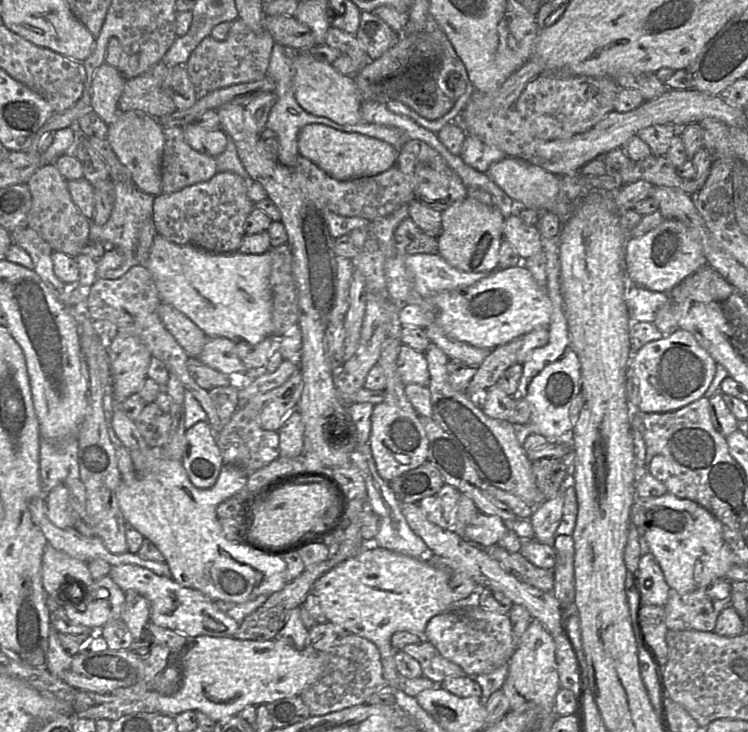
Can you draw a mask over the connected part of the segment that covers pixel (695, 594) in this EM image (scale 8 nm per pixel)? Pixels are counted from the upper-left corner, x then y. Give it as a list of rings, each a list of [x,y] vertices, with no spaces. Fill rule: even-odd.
[[[717,579],[688,593],[670,590],[664,605],[665,623],[669,630],[713,632],[721,611],[730,606],[732,582]]]

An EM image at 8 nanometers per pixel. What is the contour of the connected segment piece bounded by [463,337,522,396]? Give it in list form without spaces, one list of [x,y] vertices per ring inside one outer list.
[[[521,338],[493,348],[489,356],[477,368],[475,376],[463,392],[468,396],[480,389],[487,390],[495,385],[504,371],[516,363],[517,352],[522,345]]]

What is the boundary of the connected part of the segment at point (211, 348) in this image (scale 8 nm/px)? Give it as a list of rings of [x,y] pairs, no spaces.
[[[206,337],[197,360],[226,375],[249,370],[236,354],[235,343],[223,337]]]

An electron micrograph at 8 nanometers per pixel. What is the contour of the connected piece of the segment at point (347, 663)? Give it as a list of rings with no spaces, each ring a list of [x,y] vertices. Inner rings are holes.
[[[349,634],[341,644],[323,652],[325,652],[325,669],[321,677],[299,695],[312,716],[326,715],[364,704],[371,695],[383,689],[400,689],[407,695],[415,697],[424,690],[439,687],[440,684],[425,677],[409,679],[399,676],[399,682],[393,688],[384,677],[382,659],[376,645],[354,634]]]

